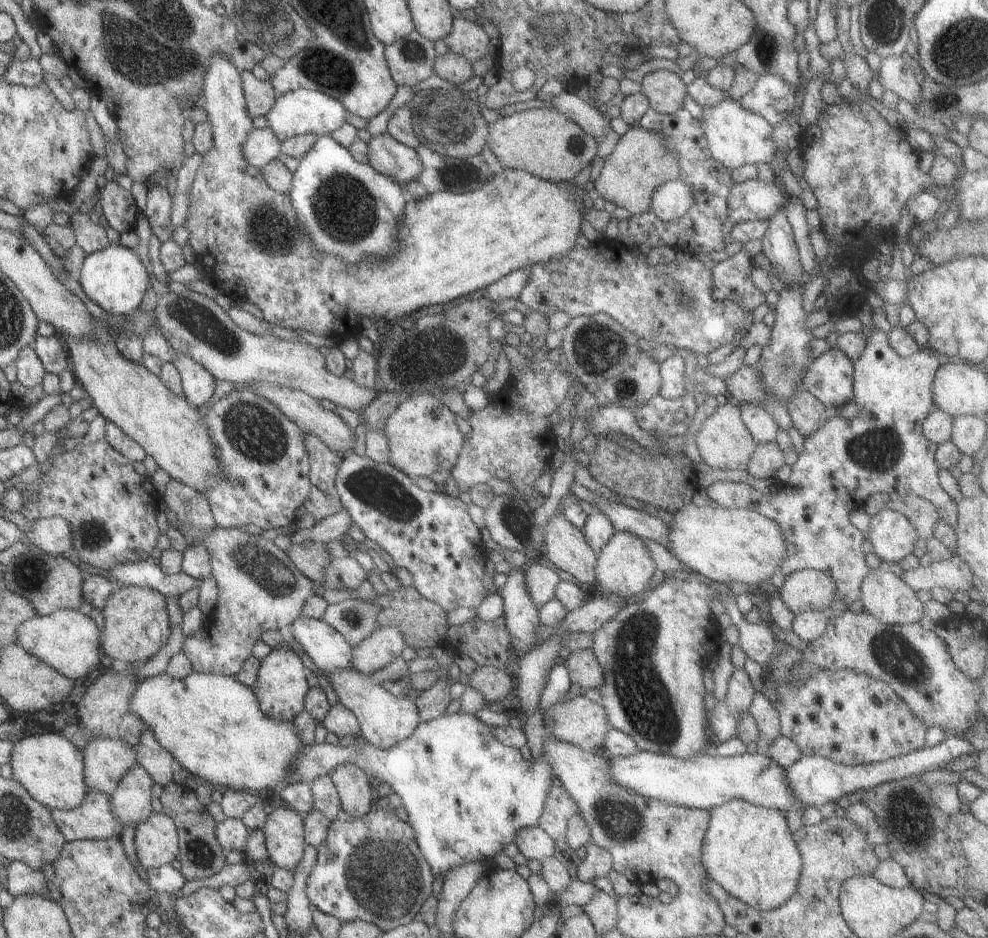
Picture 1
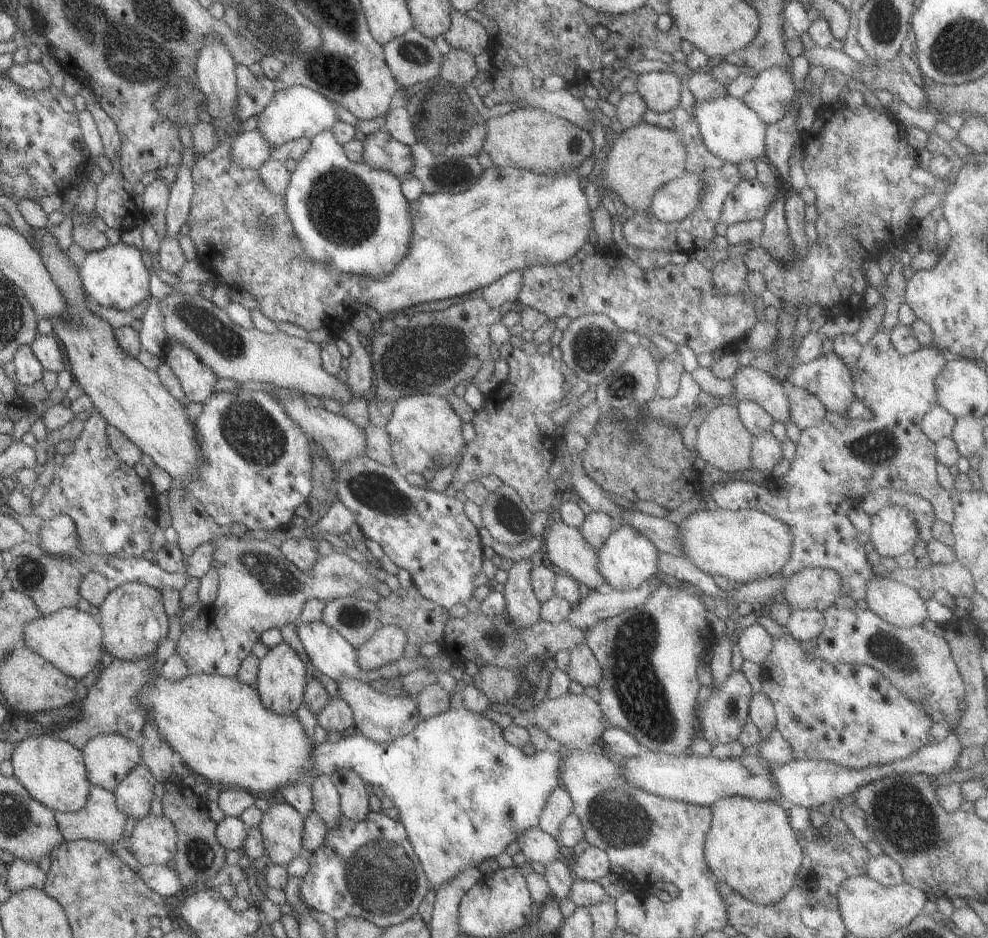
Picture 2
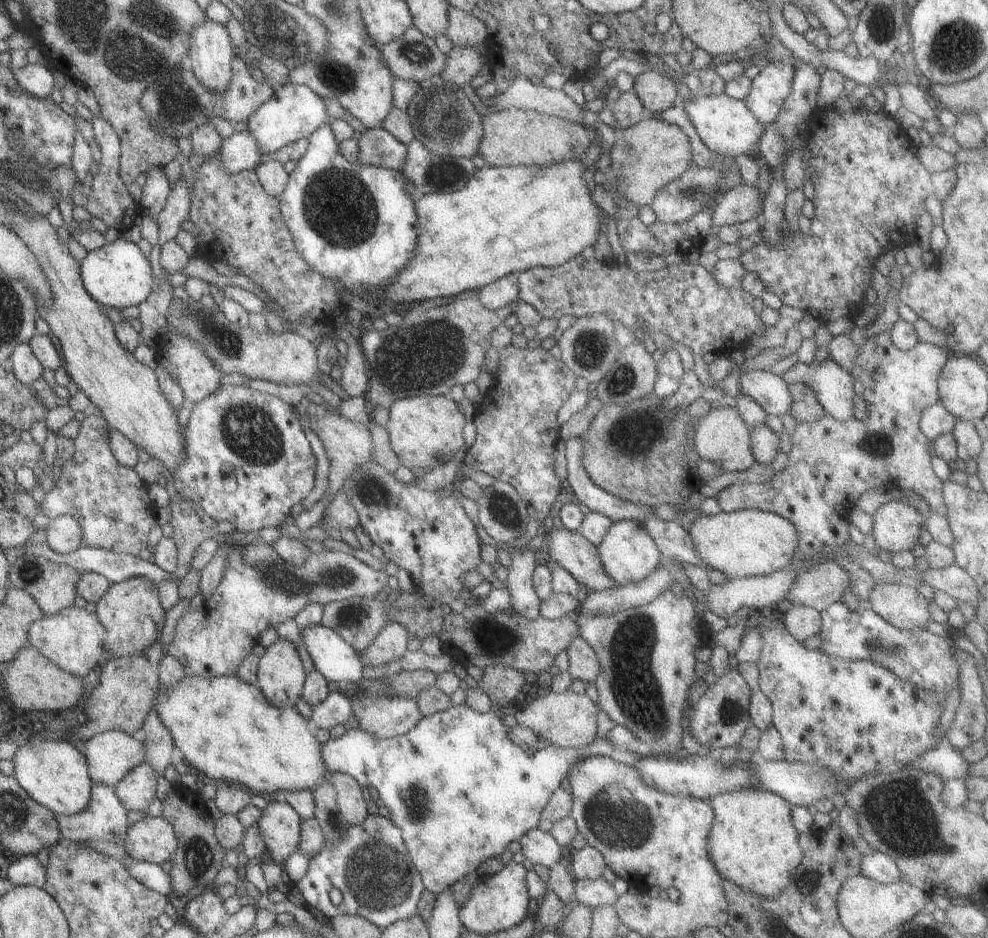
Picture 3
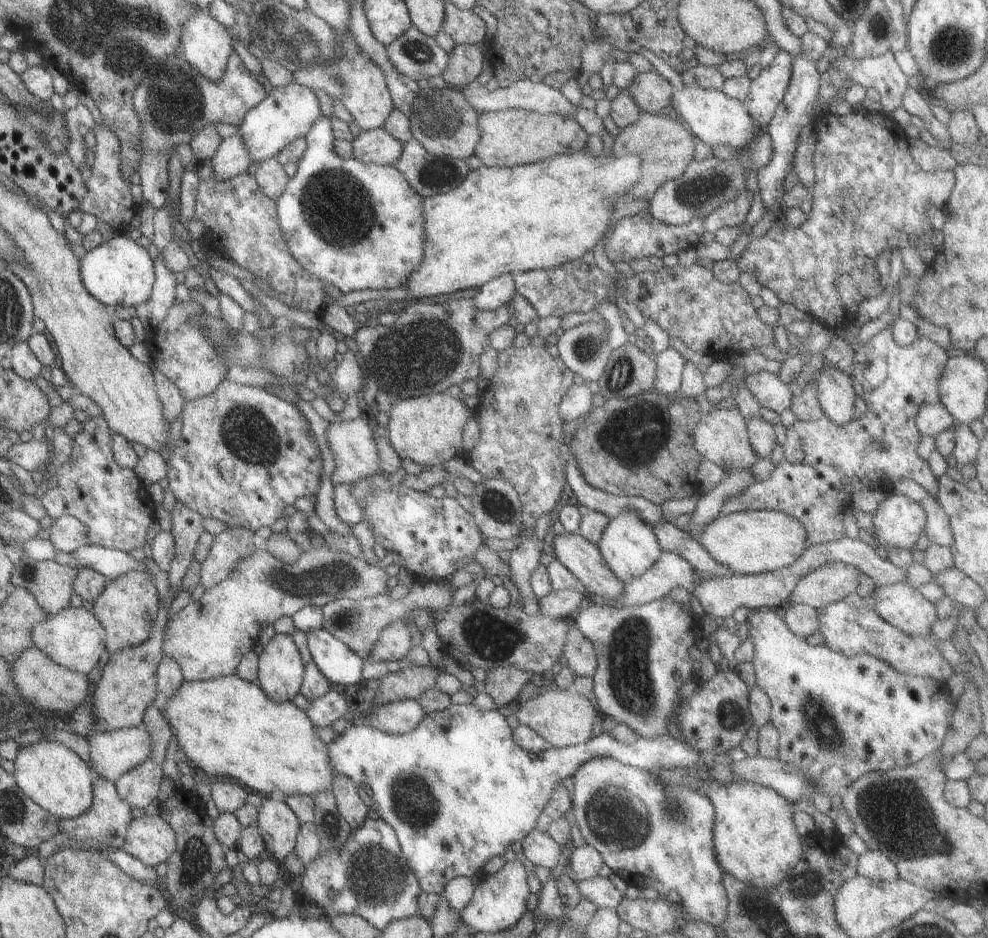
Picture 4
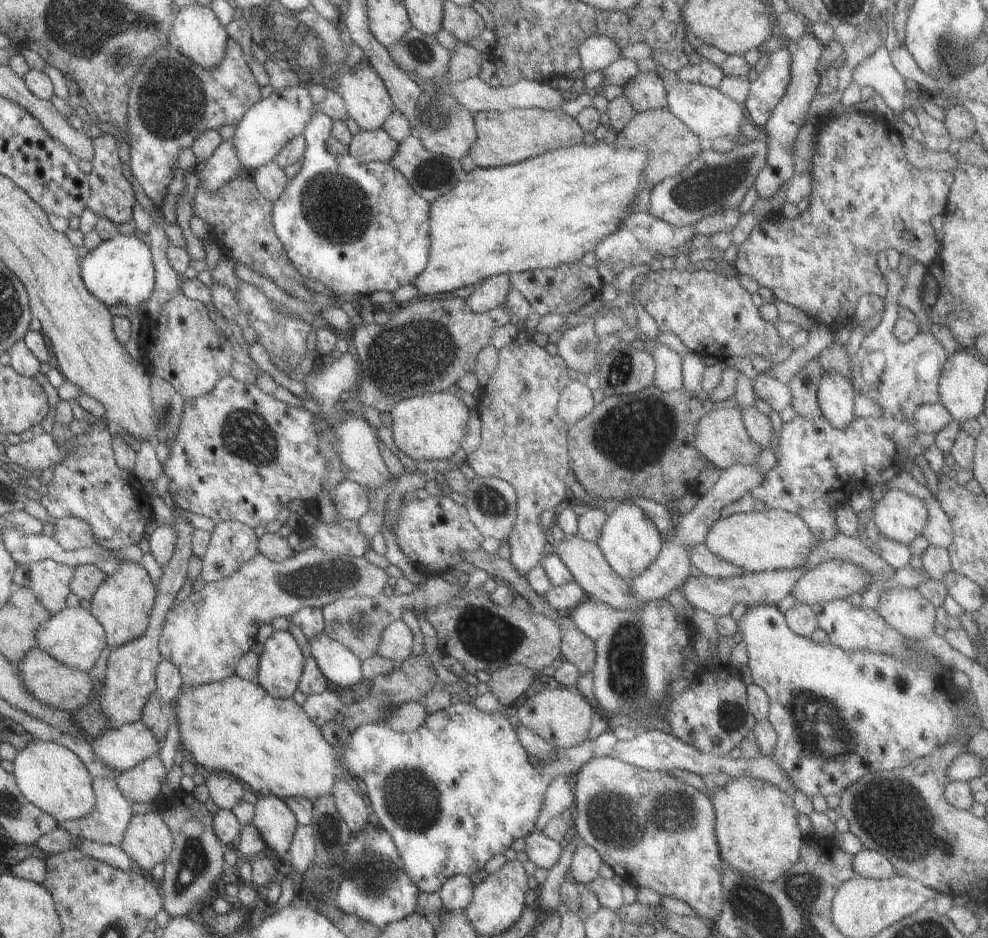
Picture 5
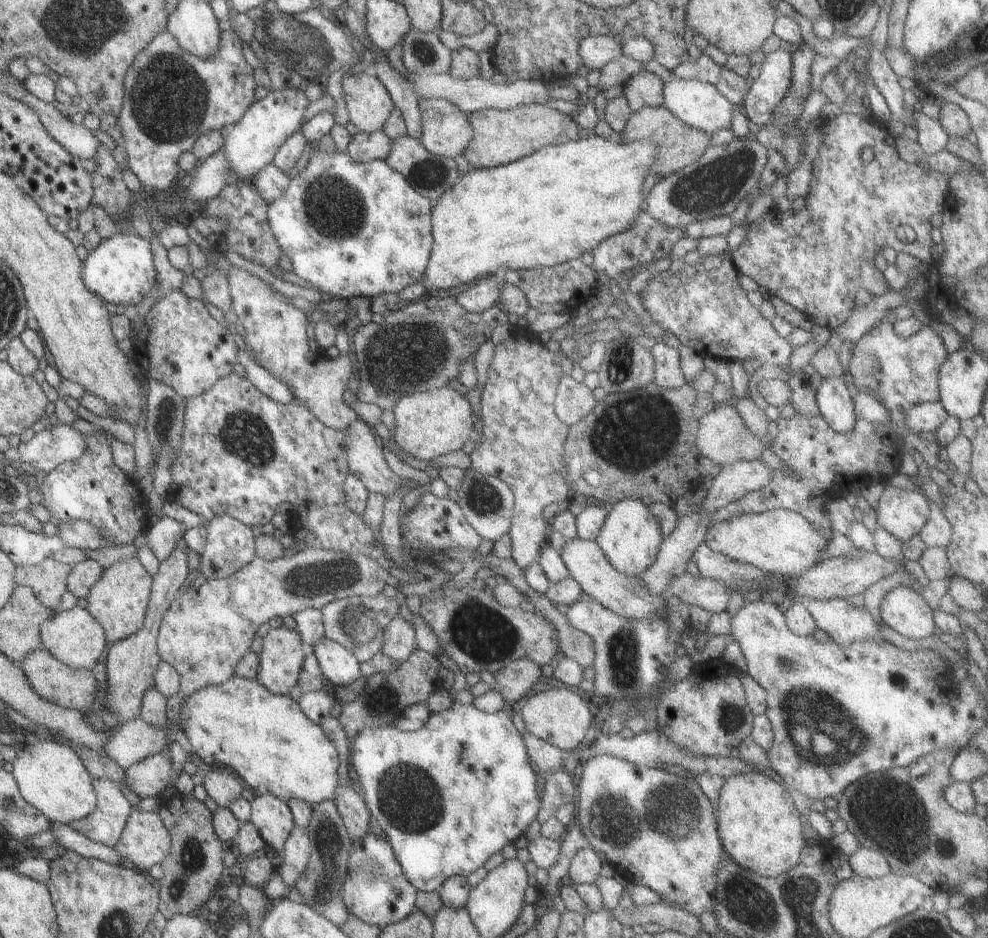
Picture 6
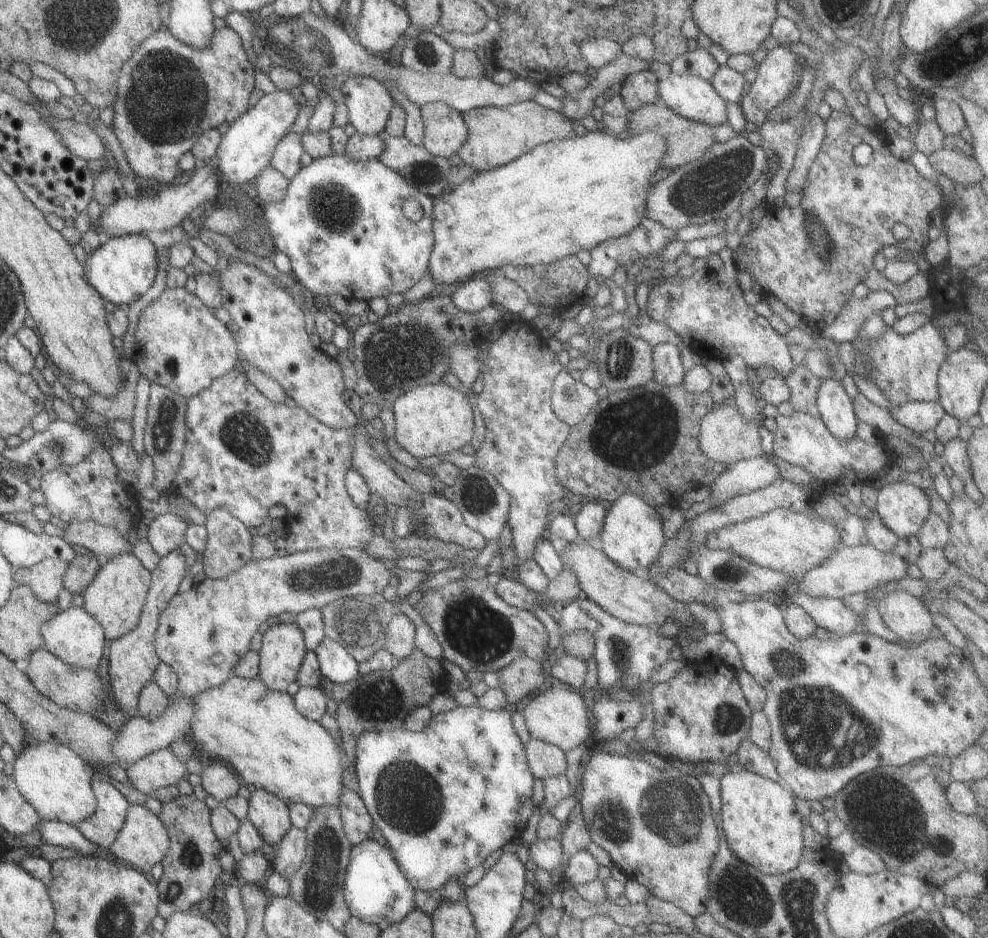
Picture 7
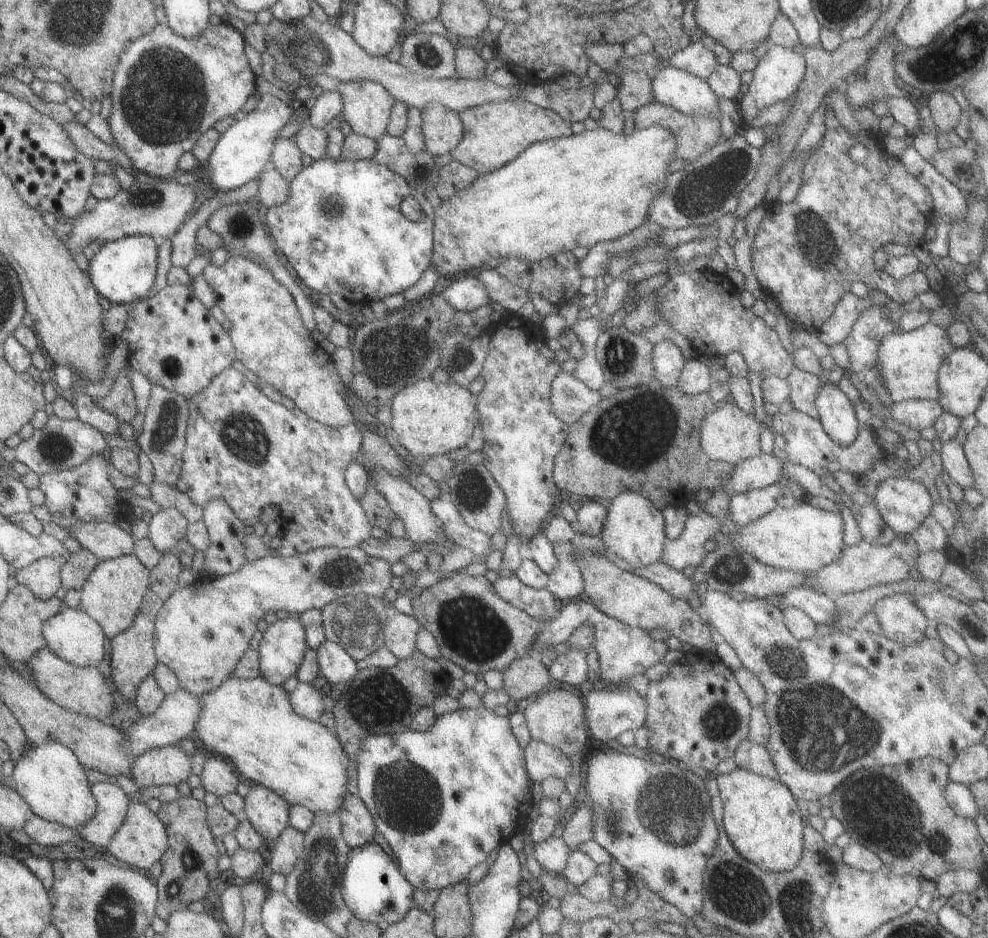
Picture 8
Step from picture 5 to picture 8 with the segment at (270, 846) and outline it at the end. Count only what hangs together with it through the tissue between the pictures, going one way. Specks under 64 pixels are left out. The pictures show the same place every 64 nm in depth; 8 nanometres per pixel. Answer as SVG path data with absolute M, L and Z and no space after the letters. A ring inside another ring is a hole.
M252 786L244 802L247 819L266 842L275 841L289 825L290 805L273 790Z

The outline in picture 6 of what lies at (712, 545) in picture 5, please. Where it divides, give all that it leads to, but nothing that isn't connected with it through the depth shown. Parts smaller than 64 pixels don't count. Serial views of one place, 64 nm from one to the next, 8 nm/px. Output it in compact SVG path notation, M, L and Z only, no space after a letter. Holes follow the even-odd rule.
M768 509L763 513L714 523L707 530L705 543L714 552L729 556L732 560L794 579L820 562L820 553L831 538L813 527L800 513L788 509Z

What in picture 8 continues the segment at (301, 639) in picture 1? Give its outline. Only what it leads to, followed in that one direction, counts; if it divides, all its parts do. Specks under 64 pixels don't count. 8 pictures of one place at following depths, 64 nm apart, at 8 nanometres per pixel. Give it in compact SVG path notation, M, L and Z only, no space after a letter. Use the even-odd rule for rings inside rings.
M324 641L317 648L319 673L332 683L350 682L359 671L355 661L339 644Z

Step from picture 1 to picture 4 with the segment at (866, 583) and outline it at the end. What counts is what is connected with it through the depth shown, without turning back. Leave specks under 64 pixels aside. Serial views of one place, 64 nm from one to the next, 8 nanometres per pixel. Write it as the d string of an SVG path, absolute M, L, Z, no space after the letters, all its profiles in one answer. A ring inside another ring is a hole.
M894 583L891 585L876 586L873 593L870 595L874 600L873 609L876 614L889 622L894 628L906 632L906 634L928 635L932 633L932 623L937 620L937 610L935 604L925 599L917 587L908 583Z

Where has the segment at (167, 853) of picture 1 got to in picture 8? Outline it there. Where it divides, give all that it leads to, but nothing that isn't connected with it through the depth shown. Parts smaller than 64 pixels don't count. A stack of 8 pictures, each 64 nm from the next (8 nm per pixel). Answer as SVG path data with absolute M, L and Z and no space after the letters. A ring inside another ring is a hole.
M134 800L128 807L122 826L112 836L105 849L120 862L126 862L134 869L149 872L152 864L161 860L168 845L165 824L157 817L156 813L150 811L146 803L142 804Z

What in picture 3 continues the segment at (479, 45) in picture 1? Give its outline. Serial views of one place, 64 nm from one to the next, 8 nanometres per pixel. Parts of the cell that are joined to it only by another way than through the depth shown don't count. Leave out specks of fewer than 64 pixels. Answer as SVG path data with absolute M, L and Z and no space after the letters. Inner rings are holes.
M450 5L448 11L449 25L445 35L454 47L475 47L486 44L489 33L484 22L472 16L469 11L464 12Z

